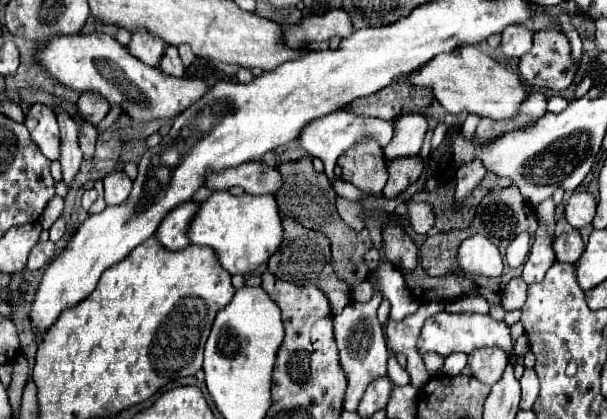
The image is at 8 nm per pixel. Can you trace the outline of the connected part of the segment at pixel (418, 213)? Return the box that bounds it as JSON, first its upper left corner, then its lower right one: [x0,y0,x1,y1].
[408,203,434,235]

